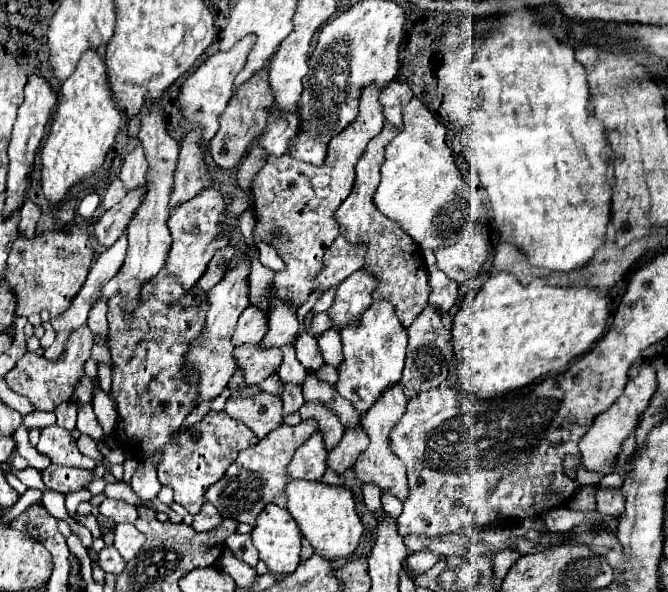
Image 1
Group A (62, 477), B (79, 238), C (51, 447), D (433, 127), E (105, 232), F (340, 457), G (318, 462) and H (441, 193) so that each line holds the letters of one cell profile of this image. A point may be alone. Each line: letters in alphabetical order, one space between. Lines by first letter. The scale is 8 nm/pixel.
A
B
C
D H
E
F
G

